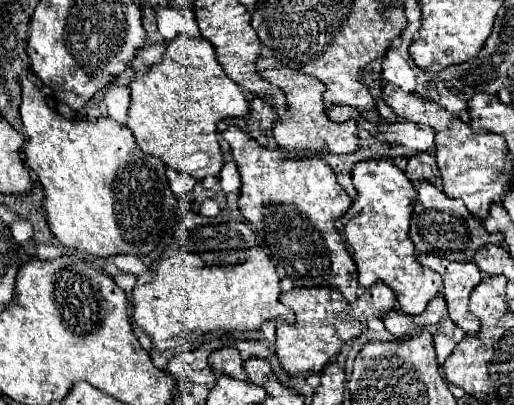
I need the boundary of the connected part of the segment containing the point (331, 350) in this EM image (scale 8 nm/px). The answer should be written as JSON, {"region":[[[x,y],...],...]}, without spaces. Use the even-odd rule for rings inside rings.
{"region":[[[376,284],[356,300],[356,304],[344,304],[340,292],[328,292],[320,288],[294,288],[290,292],[282,292],[282,304],[294,310],[296,324],[278,324],[276,326],[276,356],[280,360],[282,370],[288,376],[304,374],[320,374],[328,364],[332,364],[342,348],[354,342],[362,332],[368,330],[368,318],[384,318],[394,310],[396,296],[386,284]]]}

